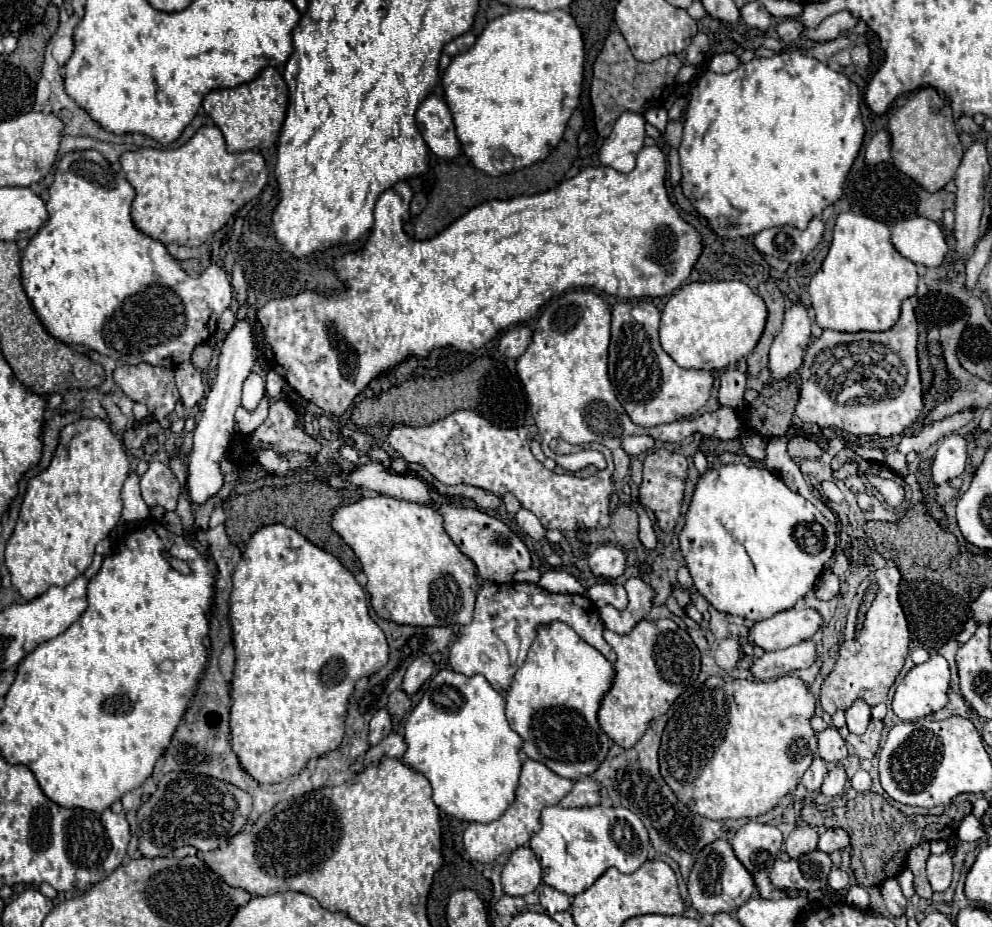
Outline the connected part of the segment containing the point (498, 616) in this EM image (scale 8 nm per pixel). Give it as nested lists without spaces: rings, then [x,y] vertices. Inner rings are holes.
[[[487,582],[487,584],[483,584],[481,592],[477,594],[473,622],[469,626],[459,628],[459,634],[449,652],[449,664],[455,672],[461,672],[465,676],[481,674],[489,680],[489,684],[493,688],[497,688],[497,692],[505,692],[513,682],[515,672],[525,662],[527,650],[537,634],[537,624],[549,624],[553,620],[561,620],[561,622],[569,624],[585,642],[593,644],[609,662],[617,660],[613,648],[603,638],[603,624],[601,624],[597,606],[587,596],[551,594],[551,592],[545,592],[543,588],[539,588],[537,584],[527,584],[527,582],[511,582],[511,584]],[[511,620],[517,622],[517,636],[521,640],[519,656],[515,662],[509,660],[507,652],[501,652],[501,648],[495,646],[495,636],[493,636],[495,628],[499,628]]]

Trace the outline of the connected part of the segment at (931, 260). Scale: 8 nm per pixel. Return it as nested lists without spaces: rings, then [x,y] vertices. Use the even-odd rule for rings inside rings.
[[[915,216],[891,228],[895,248],[915,264],[941,266],[947,256],[947,242],[941,226],[929,218]]]

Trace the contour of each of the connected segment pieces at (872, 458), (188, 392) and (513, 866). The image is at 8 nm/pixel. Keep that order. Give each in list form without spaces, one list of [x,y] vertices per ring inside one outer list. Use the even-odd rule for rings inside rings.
[[[850,444],[850,448],[855,452],[856,455],[868,462],[883,462],[883,458],[885,458],[885,452],[883,452],[881,449],[867,449],[852,444]]]
[[[189,360],[175,368],[175,380],[177,380],[177,388],[179,388],[179,394],[181,394],[183,406],[187,410],[197,406],[203,398],[205,384],[203,384],[203,376],[193,368],[193,364]]]
[[[529,846],[517,848],[503,868],[503,890],[507,896],[525,896],[541,884],[541,866]]]

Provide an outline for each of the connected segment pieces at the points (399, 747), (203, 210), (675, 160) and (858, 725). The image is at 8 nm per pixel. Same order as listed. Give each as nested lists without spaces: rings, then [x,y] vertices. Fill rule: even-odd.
[[[391,732],[381,744],[369,748],[369,752],[365,754],[365,762],[363,764],[355,764],[355,772],[361,772],[367,764],[371,764],[371,762],[377,764],[379,760],[383,760],[387,756],[401,758],[405,754],[405,750],[407,750],[407,744],[405,744],[403,734],[401,732]]]
[[[201,126],[195,136],[179,148],[159,150],[159,148],[141,148],[133,152],[125,152],[121,156],[121,166],[137,192],[137,198],[131,208],[131,216],[135,226],[147,236],[163,242],[163,244],[181,244],[181,246],[199,246],[209,234],[221,230],[229,218],[241,210],[249,200],[261,194],[267,184],[265,158],[259,152],[239,152],[231,154],[225,150],[225,138],[217,126]]]
[[[671,148],[671,152],[669,152],[669,175],[670,181],[673,184],[678,185],[681,181],[681,167],[679,156],[677,156],[677,150],[675,148]]]
[[[857,700],[849,710],[845,710],[845,716],[847,716],[849,732],[863,734],[867,730],[869,720],[871,720],[871,708],[863,700]]]

